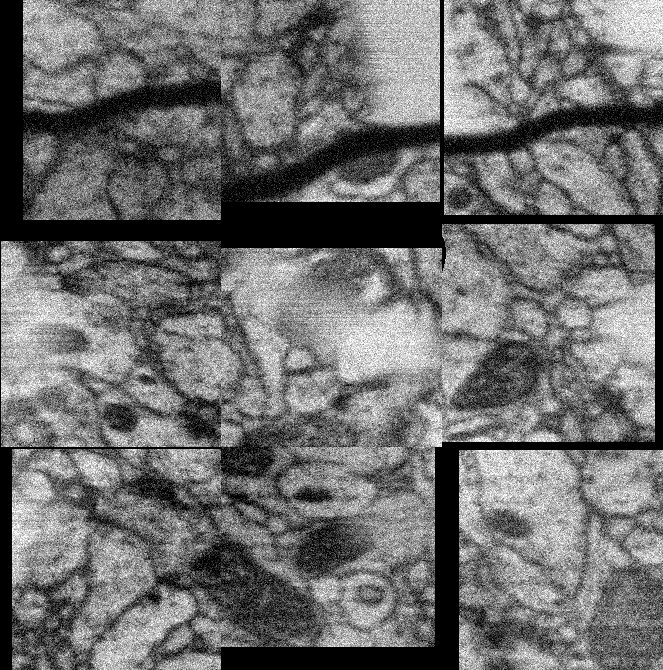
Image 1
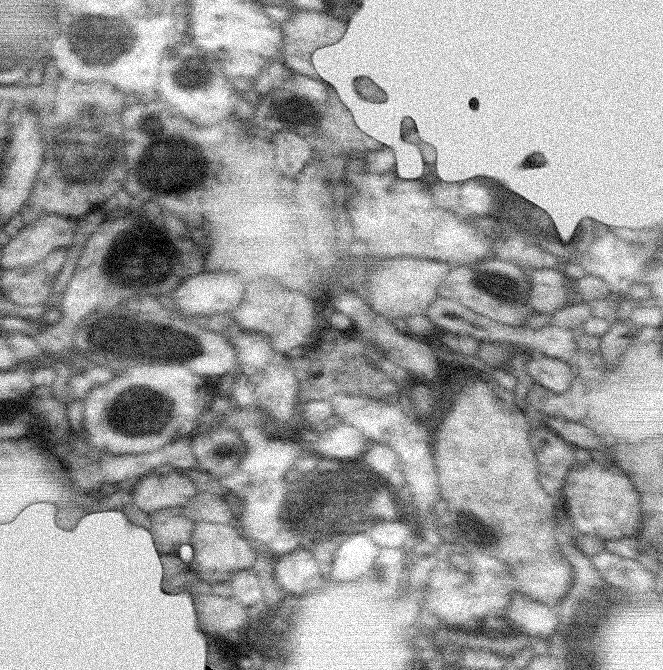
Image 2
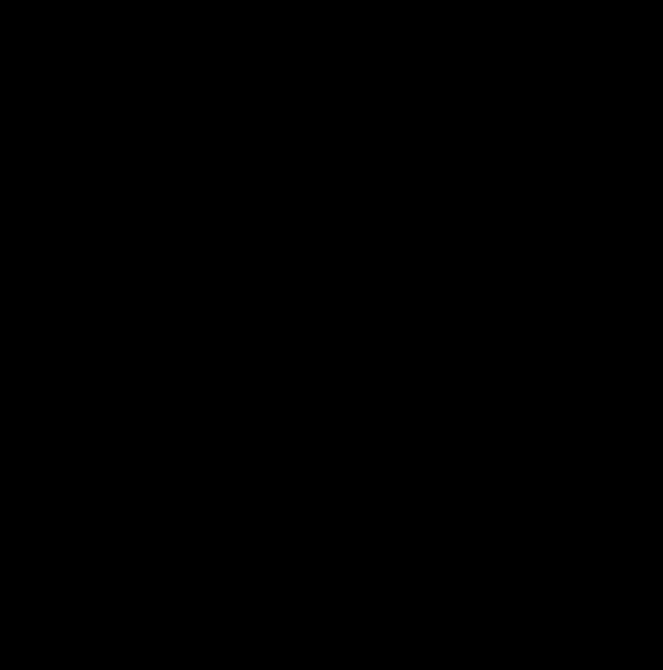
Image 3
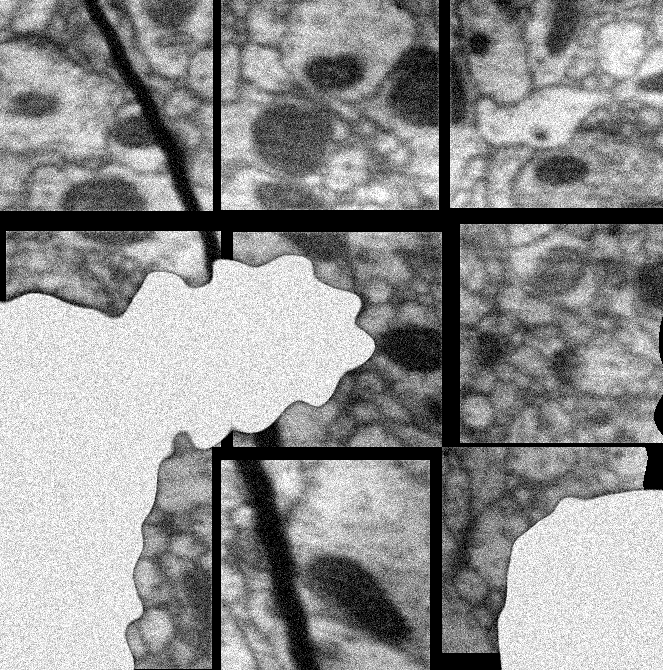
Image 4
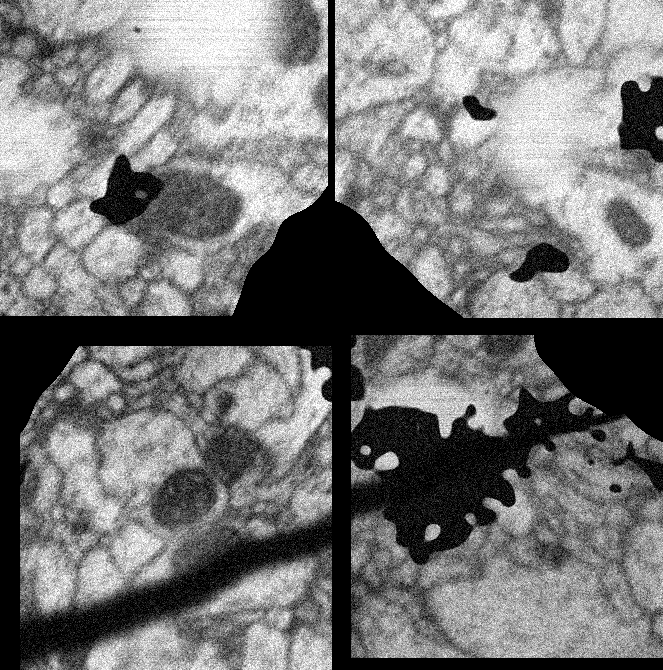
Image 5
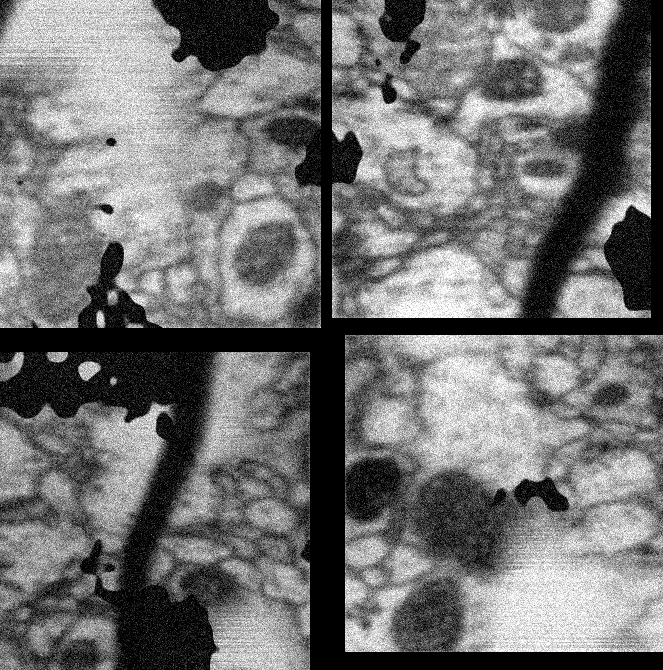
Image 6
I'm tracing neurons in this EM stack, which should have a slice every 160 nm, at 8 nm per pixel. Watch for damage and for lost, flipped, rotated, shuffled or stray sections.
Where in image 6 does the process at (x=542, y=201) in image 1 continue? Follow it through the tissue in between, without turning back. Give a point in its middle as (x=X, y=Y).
(x=272, y=516)

